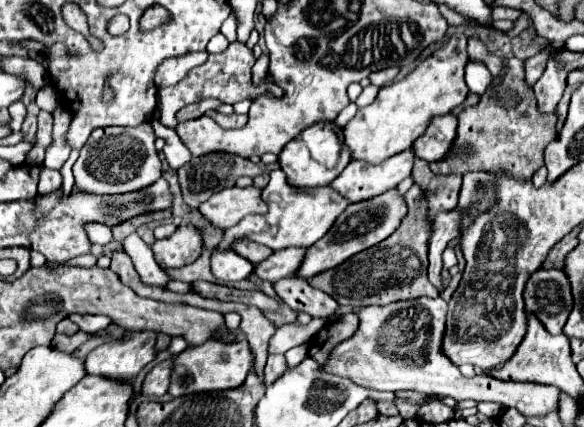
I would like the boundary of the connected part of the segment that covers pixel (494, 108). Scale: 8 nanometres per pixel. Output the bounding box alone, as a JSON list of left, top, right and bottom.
[430,60,556,178]

